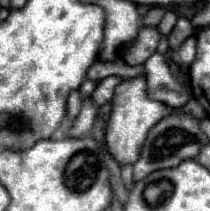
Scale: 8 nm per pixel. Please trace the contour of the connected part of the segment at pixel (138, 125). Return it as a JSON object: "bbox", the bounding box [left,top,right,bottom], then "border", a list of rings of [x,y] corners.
{"bbox":[105,74,173,164],"border":[[[143,74],[135,78],[123,78],[115,86],[115,94],[111,100],[111,116],[105,132],[105,142],[113,158],[119,164],[133,164],[133,160],[137,160],[137,152],[141,152],[141,144],[145,142],[149,128],[153,128],[153,124],[157,124],[157,120],[161,120],[161,116],[167,116],[169,112],[173,112],[169,106],[147,96],[147,80]]]}

